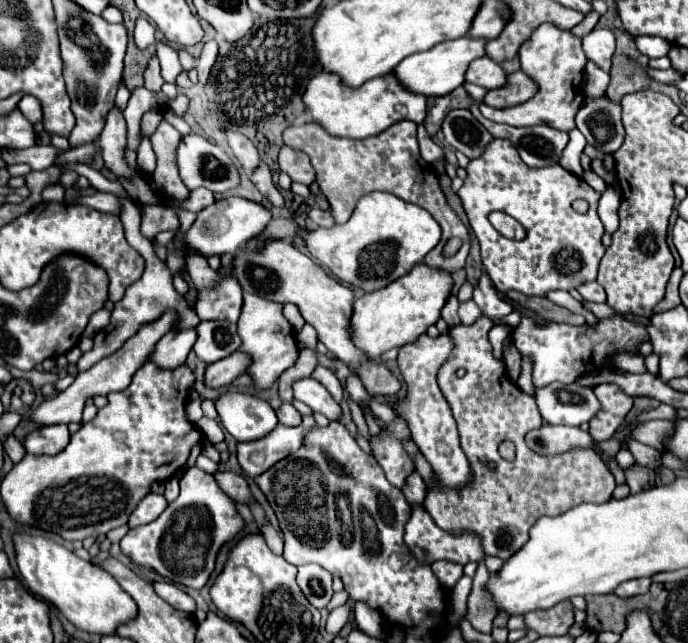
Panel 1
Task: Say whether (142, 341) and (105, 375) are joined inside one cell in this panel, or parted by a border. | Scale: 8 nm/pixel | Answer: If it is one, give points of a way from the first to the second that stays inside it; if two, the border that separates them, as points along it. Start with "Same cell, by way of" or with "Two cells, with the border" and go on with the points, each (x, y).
Same cell, by way of (132, 366)

